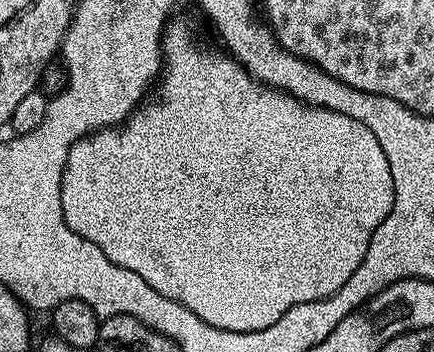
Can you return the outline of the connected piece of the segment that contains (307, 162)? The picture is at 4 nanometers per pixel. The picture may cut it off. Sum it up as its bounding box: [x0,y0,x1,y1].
[62,19,394,333]

